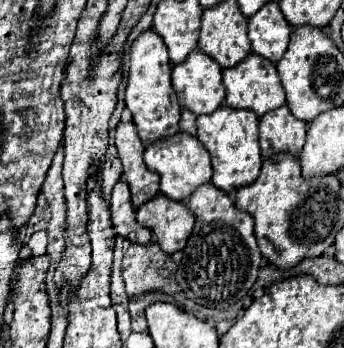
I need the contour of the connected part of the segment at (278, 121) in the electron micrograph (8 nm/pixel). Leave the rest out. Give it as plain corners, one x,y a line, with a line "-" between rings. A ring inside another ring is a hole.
280,106
260,118
260,148
268,158
272,152
288,152
298,156
306,140
306,122
294,118
288,106

